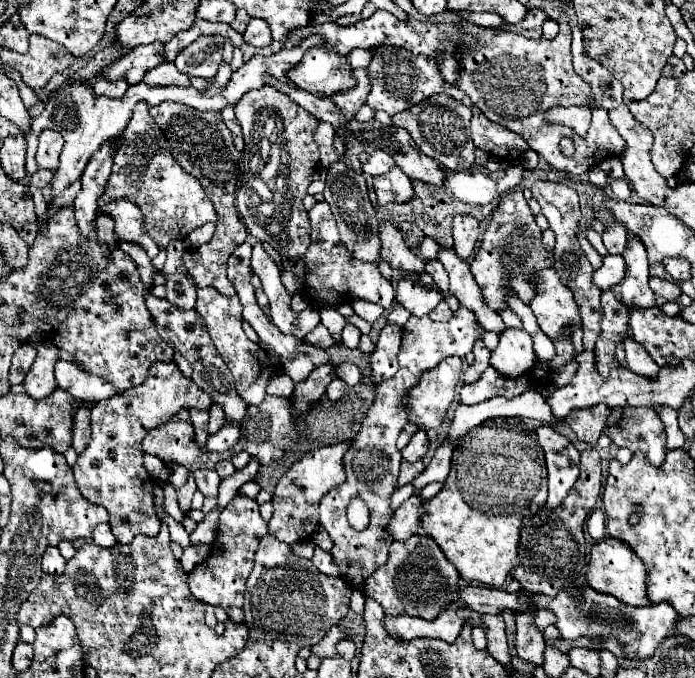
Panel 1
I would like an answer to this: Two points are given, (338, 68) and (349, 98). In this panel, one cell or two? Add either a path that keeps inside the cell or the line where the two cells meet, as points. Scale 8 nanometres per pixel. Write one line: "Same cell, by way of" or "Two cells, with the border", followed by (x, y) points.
Two cells, with the border (329, 97), (333, 95), (333, 92), (353, 87), (353, 84), (355, 84), (355, 79), (352, 77), (353, 69)

